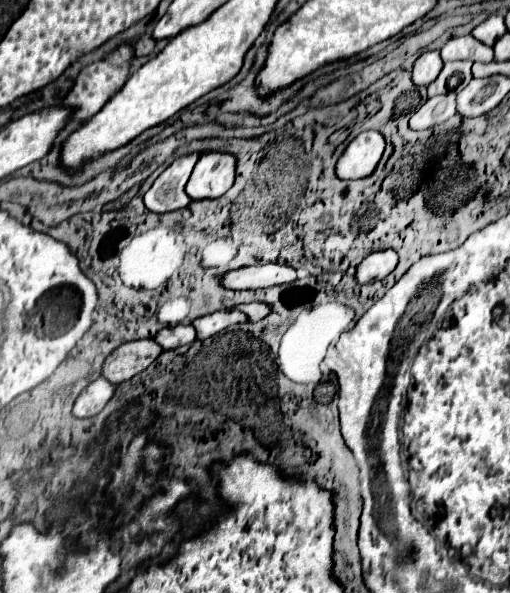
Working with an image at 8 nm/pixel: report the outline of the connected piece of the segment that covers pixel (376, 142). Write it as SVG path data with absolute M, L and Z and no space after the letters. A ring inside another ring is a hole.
M376 130L360 132L342 152L336 162L336 176L340 180L358 180L374 172L384 152L384 136Z

